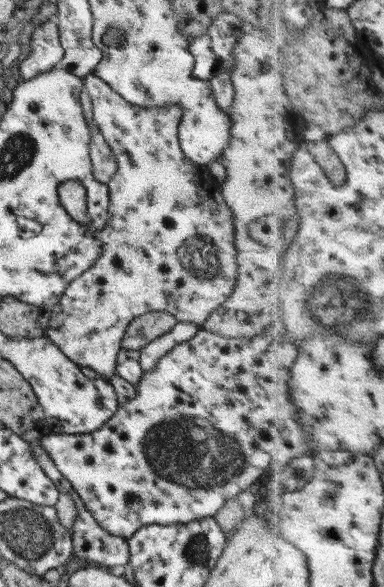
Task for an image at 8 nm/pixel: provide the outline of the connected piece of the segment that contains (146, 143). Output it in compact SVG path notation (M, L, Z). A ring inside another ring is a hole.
M93 73L90 75L87 75L87 77L83 79L83 83L84 83L83 87L88 92L88 95L90 95L90 99L92 101L94 123L96 123L95 125L98 127L98 130L101 131L104 139L106 139L106 143L108 143L108 145L110 145L110 149L112 149L112 153L114 153L114 157L116 157L116 163L118 163L118 168L116 168L116 174L114 174L114 176L112 176L112 178L110 178L110 181L107 183L108 189L110 189L110 205L108 206L108 217L109 218L108 218L108 220L106 220L106 224L104 224L104 226L102 226L102 228L95 229L96 234L94 234L94 237L96 237L96 239L98 239L98 241L100 241L100 243L102 243L102 254L100 254L100 258L98 258L98 261L94 262L94 265L90 266L90 268L88 268L87 271L84 271L84 273L82 273L82 275L80 275L80 277L77 277L76 279L72 280L67 285L67 289L64 290L64 293L62 294L60 301L58 303L55 303L55 305L50 308L52 317L51 317L51 320L48 321L48 326L47 326L47 329L45 330L45 335L46 335L46 337L52 339L52 342L54 342L54 344L56 344L56 346L58 346L60 348L60 350L62 350L62 352L64 352L64 355L68 356L68 358L70 358L74 363L76 363L76 365L79 365L80 367L90 367L90 369L93 369L94 371L96 371L96 373L98 373L98 375L100 375L100 377L99 377L100 379L104 379L104 380L107 380L108 382L110 382L110 379L112 379L112 377L114 377L114 375L117 374L116 373L116 357L117 357L120 349L123 348L121 346L121 343L122 343L122 339L124 337L124 333L126 331L126 327L128 327L128 325L130 325L130 322L133 319L136 319L136 317L138 317L140 315L147 314L148 312L165 311L165 312L168 312L168 313L174 315L174 317L176 317L176 319L178 319L179 322L194 322L194 323L201 325L202 323L204 323L204 321L206 321L206 319L208 319L208 316L210 316L210 314L215 309L218 309L218 307L220 307L220 305L222 305L222 303L224 303L224 301L227 301L230 298L230 294L234 291L235 283L237 281L237 275L238 275L238 271L237 271L238 256L236 255L236 247L235 247L235 241L234 241L234 238L235 238L235 235L234 235L234 228L235 228L234 227L234 217L232 215L232 211L230 211L230 207L228 207L228 205L226 205L226 203L222 203L222 205L224 205L224 209L220 209L220 211L224 211L224 213L216 213L216 215L208 215L208 203L206 203L206 201L208 201L208 200L214 201L214 199L212 199L212 193L218 193L218 191L216 191L216 189L218 189L218 185L216 185L216 187L214 187L215 179L212 177L212 175L208 171L208 166L194 163L191 159L188 159L186 157L186 154L184 154L184 152L182 151L182 148L180 147L180 142L178 139L178 130L179 130L179 126L180 126L180 121L182 121L182 115L184 115L184 110L182 110L182 106L180 106L180 104L170 104L168 106L150 106L150 107L146 108L146 107L142 107L142 106L132 105L131 103L128 103L128 101L126 101L124 98L122 98L122 96L120 96L120 94L118 94L114 90L112 90L112 88L105 81L102 81L102 78L98 77L97 75L94 75ZM192 245L194 245L194 247L198 247L198 249L190 249L190 251L192 251L192 255L194 255L194 251L198 251L198 255L200 255L200 259L198 259L198 257L196 257L196 259L192 259L192 257L190 257L190 259L182 259L182 261L180 261L180 259L178 259L178 257L176 257L176 251L178 251L178 249L180 249L180 247L192 247ZM134 251L146 251L146 253L148 253L148 255L150 255L150 259L154 259L154 257L152 257L152 255L154 255L154 253L152 253L152 251L158 251L158 255L160 255L160 257L158 257L158 259L160 259L160 261L162 261L162 263L170 263L170 267L172 267L172 265L174 265L174 267L176 267L176 269L150 269L150 263L136 263L136 265L140 265L140 269L136 269L136 273L112 273L112 271L114 271L114 267L116 267L116 265L118 265L118 263L120 263L120 261L130 261L130 259L128 259L128 257L130 257L130 253L134 253ZM198 261L206 261L206 273L196 273L196 269L184 269L184 267L186 267L186 265L182 265L182 263L190 263L190 267L198 267Z

